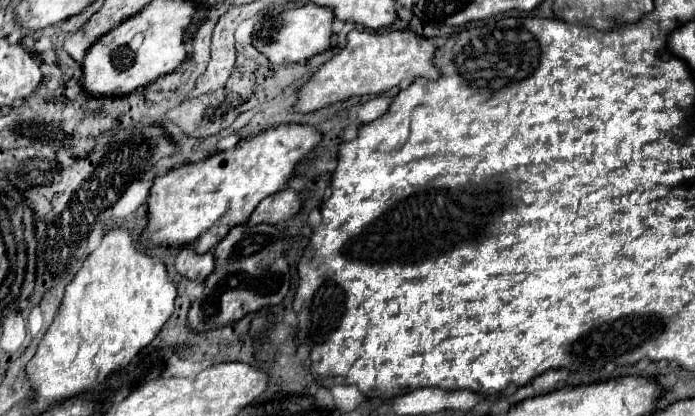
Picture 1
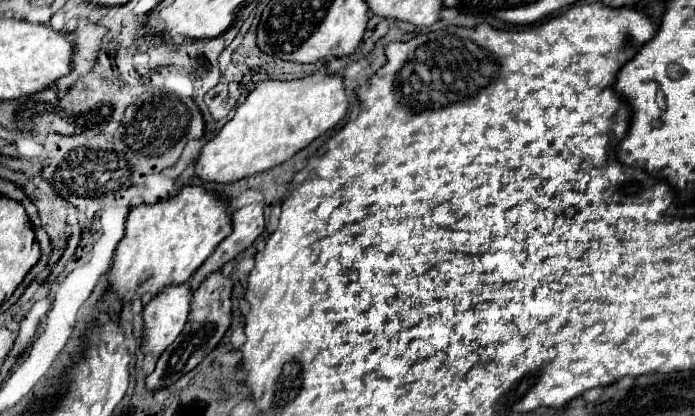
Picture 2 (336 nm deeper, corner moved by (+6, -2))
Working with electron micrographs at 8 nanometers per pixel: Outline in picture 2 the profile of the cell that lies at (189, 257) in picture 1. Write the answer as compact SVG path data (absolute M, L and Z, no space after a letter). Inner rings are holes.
M169 284L145 304L145 354L161 354L179 336L191 312L191 298L193 290L189 284Z

